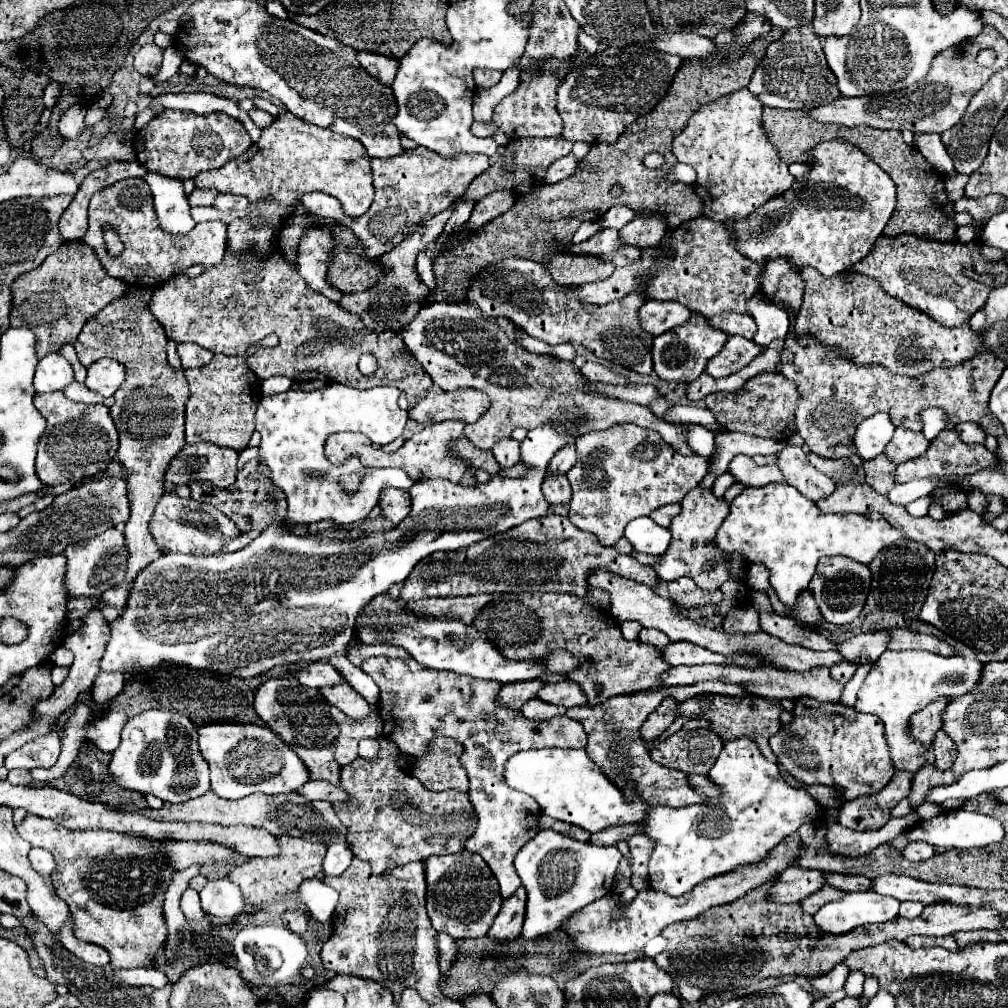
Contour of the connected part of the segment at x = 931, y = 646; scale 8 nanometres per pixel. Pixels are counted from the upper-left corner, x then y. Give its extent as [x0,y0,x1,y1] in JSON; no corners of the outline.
[887,628,957,656]

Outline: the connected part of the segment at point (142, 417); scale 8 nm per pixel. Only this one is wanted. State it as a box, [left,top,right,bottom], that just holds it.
[75,296,189,582]

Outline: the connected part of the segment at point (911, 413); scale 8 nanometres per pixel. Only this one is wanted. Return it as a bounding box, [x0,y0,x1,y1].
[781,308,1007,458]

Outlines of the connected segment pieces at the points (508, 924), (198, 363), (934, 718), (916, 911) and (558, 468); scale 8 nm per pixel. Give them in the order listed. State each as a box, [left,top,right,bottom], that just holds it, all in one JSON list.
[[489,886,525,940],[177,344,215,368],[909,698,949,748],[901,902,925,918],[549,444,577,472]]

